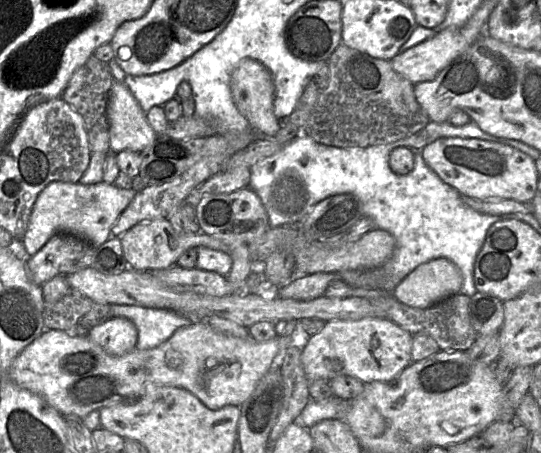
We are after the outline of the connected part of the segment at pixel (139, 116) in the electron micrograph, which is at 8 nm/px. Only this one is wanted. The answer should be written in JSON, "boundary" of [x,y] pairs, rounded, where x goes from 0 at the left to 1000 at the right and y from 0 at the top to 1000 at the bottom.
{"boundary":[[[211,179],[201,199],[196,249],[209,340],[227,331],[261,336],[292,300],[238,194],[224,181]]]}

